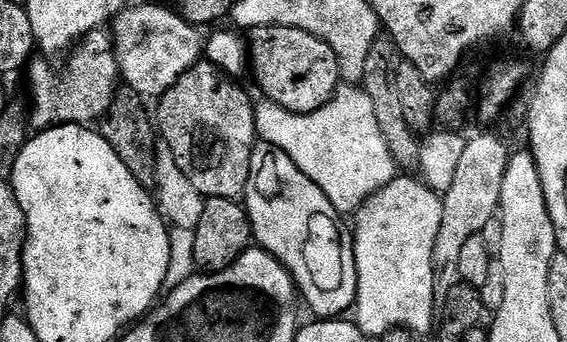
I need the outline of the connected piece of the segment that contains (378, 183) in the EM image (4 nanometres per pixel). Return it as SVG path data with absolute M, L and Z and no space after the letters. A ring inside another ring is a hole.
M340 84L329 104L312 113L291 113L263 99L255 106L256 131L260 142L277 147L297 163L299 170L333 203L341 215L351 215L377 189L397 176L397 166L377 124L373 99L361 87Z

